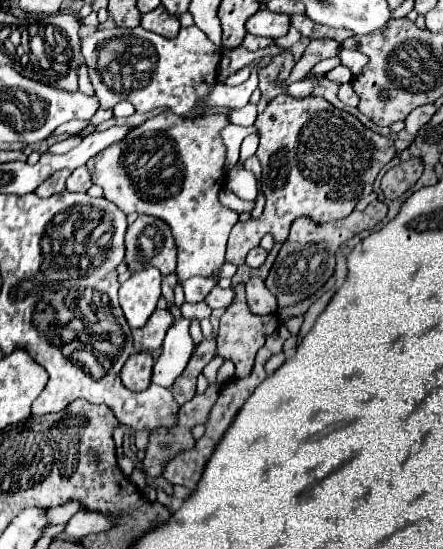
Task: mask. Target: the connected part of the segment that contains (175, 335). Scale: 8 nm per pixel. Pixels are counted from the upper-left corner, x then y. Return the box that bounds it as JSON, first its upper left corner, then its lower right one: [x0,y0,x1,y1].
[153,319,193,387]

